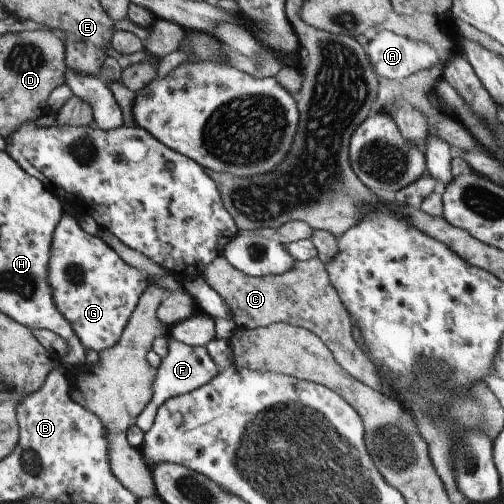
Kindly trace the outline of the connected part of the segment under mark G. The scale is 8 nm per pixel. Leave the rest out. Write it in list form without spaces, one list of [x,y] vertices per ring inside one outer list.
[[[71,210],[63,211],[52,233],[47,281],[55,307],[70,323],[74,337],[85,351],[99,353],[115,344],[123,333],[129,316],[147,288],[146,278],[120,260],[96,235],[83,232],[76,218]]]

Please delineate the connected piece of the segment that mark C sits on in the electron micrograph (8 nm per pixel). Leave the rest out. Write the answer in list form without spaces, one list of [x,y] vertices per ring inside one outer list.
[[[221,255],[203,268],[202,278],[211,290],[215,290],[215,294],[223,298],[235,327],[254,329],[269,323],[287,323],[306,328],[330,351],[335,363],[345,373],[359,383],[379,391],[372,365],[352,338],[350,314],[331,288],[324,264],[319,259],[297,261],[291,270],[283,274],[252,277],[235,270]]]

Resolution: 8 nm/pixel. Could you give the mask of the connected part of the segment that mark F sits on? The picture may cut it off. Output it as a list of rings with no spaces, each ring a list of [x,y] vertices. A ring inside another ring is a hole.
[[[167,337],[167,340],[166,356],[160,359],[161,362],[157,366],[151,384],[152,394],[149,403],[141,410],[134,421],[136,428],[141,430],[141,433],[145,433],[151,427],[156,411],[163,402],[166,402],[170,397],[183,395],[200,388],[203,384],[209,383],[211,378],[219,372],[203,347],[191,347],[169,337]]]

